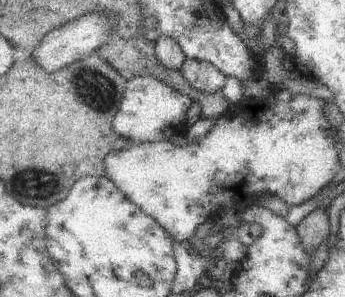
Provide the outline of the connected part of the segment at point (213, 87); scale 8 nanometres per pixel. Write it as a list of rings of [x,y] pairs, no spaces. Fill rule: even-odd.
[[[188,59],[181,68],[183,77],[201,92],[219,92],[227,82],[226,75],[211,62],[200,59]]]

